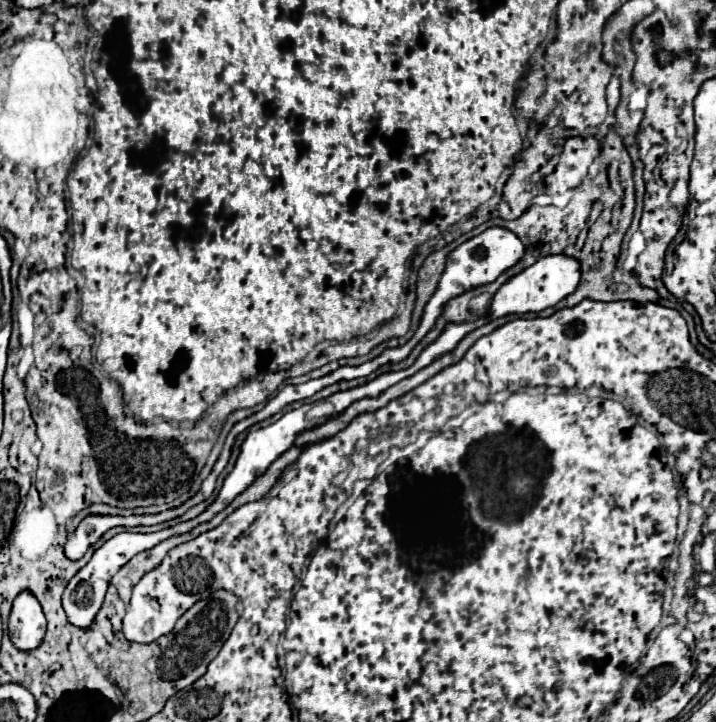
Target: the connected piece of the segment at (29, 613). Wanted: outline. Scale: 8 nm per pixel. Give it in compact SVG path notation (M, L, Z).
M22 592L14 600L14 608L10 614L10 640L12 644L22 650L30 652L38 648L46 634L46 618L32 594Z

